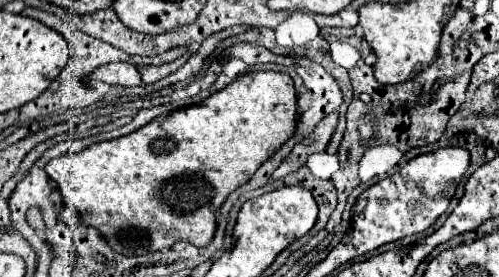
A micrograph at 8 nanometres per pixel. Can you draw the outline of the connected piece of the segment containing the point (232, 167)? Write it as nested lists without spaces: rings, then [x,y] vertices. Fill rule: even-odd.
[[[251,71],[239,75],[223,91],[209,95],[199,105],[157,117],[157,121],[151,121],[133,135],[95,143],[79,153],[51,159],[45,169],[63,197],[63,205],[75,209],[87,225],[99,229],[117,253],[147,255],[173,247],[177,241],[205,247],[215,235],[215,213],[227,195],[247,183],[261,163],[289,141],[295,131],[297,95],[291,77],[275,71]]]

